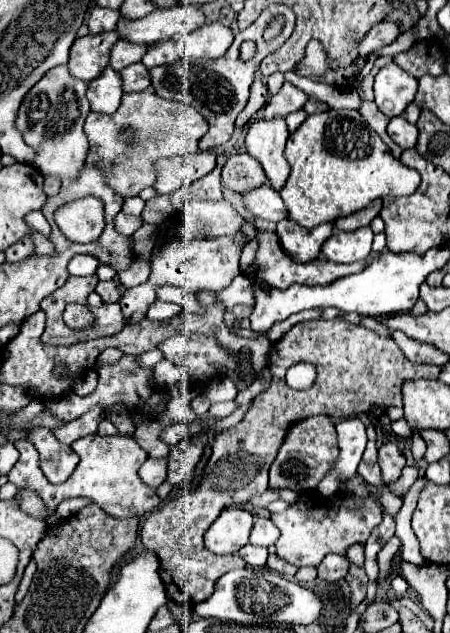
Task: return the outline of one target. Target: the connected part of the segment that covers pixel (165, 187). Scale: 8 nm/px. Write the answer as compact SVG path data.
M197 152L191 156L161 158L155 162L157 180L153 188L157 194L171 194L181 186L189 186L215 168L215 154Z

